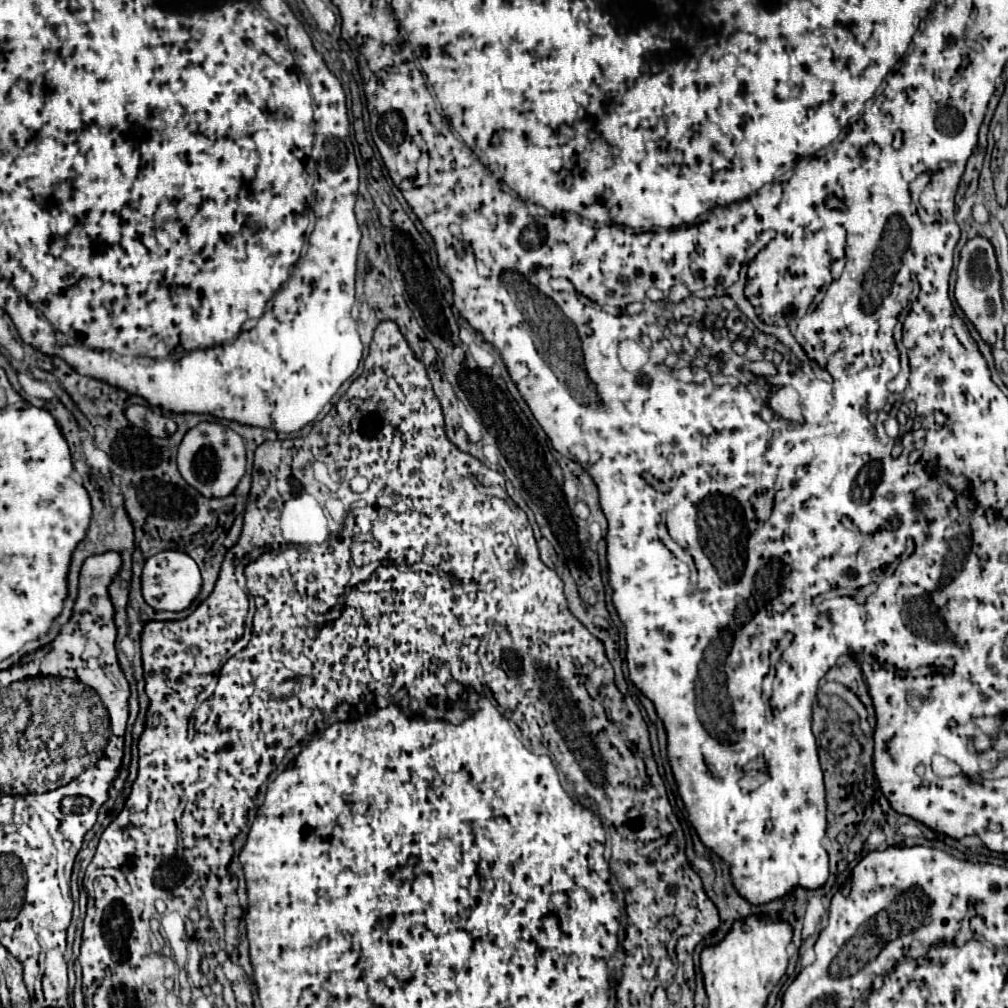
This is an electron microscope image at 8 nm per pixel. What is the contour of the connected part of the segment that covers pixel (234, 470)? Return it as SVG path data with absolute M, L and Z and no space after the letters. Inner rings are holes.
M199 423L189 429L179 445L177 465L181 477L205 497L227 497L245 475L243 439L229 427L217 423Z

